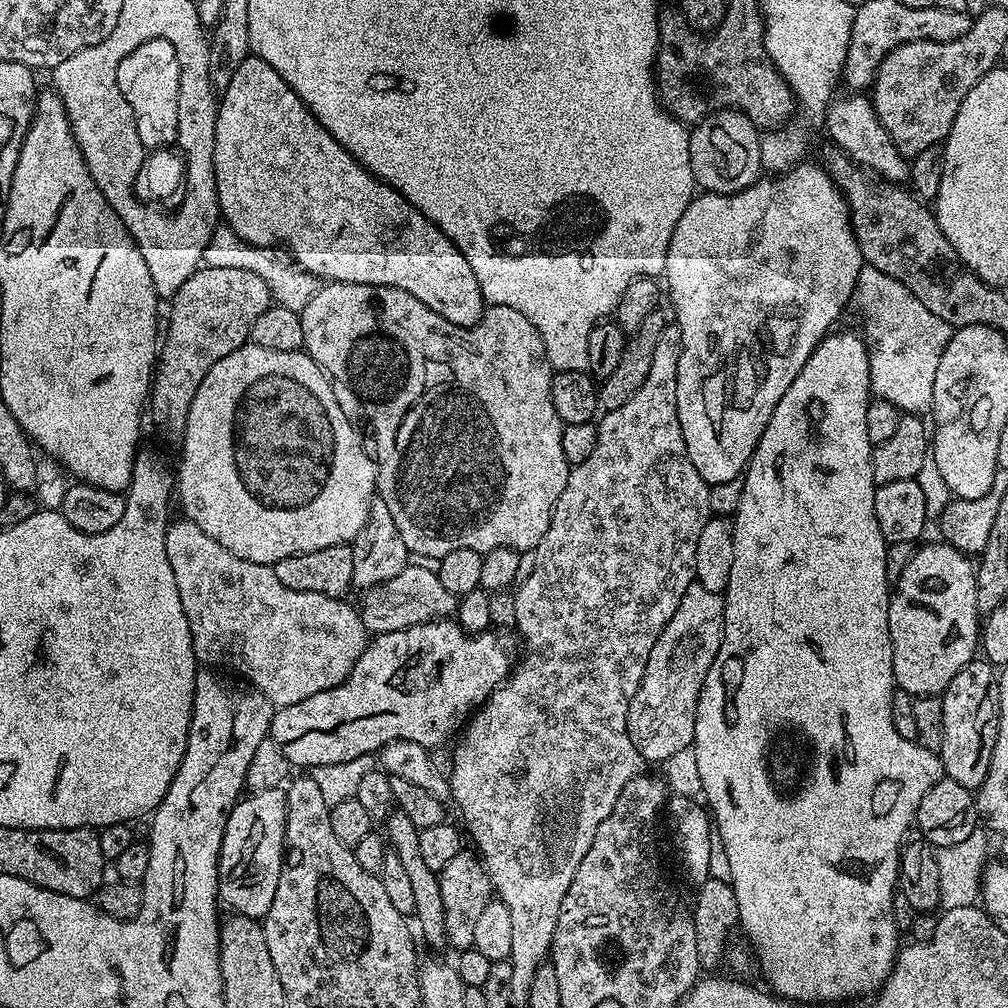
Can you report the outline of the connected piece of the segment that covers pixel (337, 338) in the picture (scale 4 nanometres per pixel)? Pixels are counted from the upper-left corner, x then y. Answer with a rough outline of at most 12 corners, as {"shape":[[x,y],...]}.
{"shape":[[325,283],[413,553],[532,548],[570,488],[540,331]]}

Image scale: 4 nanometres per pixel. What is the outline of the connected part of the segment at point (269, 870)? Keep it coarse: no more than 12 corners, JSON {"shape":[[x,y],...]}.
{"shape":[[277,786],[228,814],[222,896],[264,918],[280,888],[289,813]]}

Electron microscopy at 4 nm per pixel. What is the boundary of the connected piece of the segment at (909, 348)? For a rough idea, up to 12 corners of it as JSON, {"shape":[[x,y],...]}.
{"shape":[[861,272],[872,392],[931,413],[952,325]]}

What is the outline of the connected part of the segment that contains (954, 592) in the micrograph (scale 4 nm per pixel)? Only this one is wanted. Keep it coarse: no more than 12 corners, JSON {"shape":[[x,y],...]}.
{"shape":[[926,545],[894,596],[898,680],[951,689],[982,644],[977,565]]}

